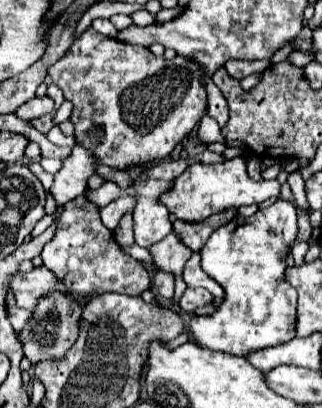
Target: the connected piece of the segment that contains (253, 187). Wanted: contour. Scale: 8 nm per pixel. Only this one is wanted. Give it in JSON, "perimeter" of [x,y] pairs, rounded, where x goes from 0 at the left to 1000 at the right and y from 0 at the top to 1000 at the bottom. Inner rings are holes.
{"perimeter":[[[727,385],[702,400],[634,404],[602,400],[540,444],[528,444],[528,463],[503,473],[503,502],[540,522],[565,542],[634,542],[652,527],[702,517],[714,507],[752,507],[783,498],[814,498],[839,483],[870,478],[870,449],[851,444],[783,444],[764,429],[764,395],[752,385]]]}

